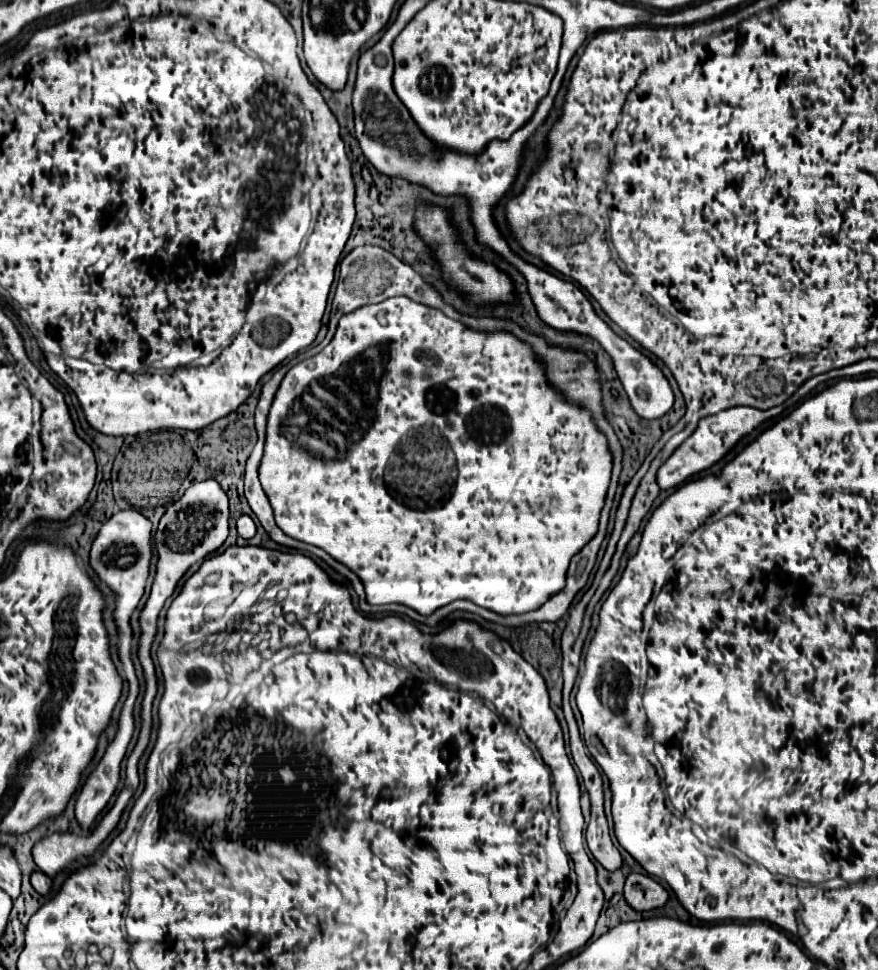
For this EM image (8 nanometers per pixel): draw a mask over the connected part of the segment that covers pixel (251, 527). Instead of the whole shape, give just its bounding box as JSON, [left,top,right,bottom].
[236,515,256,539]

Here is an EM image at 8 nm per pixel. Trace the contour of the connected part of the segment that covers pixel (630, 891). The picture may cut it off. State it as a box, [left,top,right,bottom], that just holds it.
[624,873,668,911]

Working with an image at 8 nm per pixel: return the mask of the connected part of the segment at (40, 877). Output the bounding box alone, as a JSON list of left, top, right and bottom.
[30,871,52,895]

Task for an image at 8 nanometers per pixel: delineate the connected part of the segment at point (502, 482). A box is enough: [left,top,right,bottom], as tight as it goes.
[258,297,612,615]

